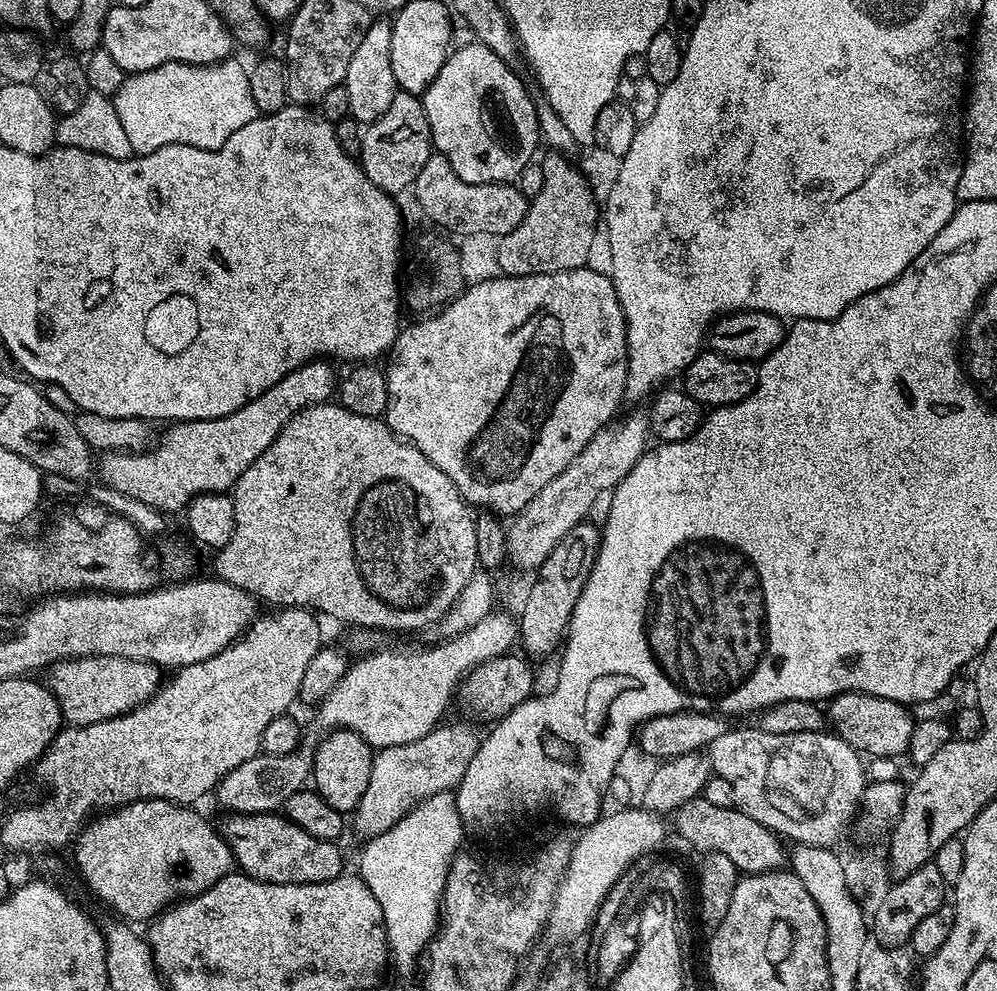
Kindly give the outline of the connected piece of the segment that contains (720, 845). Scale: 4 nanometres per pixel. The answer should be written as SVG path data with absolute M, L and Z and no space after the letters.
M697 798L676 809L674 819L677 834L690 847L697 848L700 854L726 854L726 858L734 862L737 873L775 872L785 867L786 848L783 848L785 845L781 837L762 826L762 822L754 822L754 818L750 818L737 807L714 806L703 798Z

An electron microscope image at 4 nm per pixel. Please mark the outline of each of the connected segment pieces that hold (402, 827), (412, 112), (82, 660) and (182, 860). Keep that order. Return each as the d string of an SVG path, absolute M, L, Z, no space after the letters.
M452 792L434 794L414 810L394 822L390 830L363 845L358 875L370 886L370 894L382 906L391 963L402 975L417 971L428 943L440 926L440 905L452 860L461 851L460 839L466 835Z
M396 91L386 112L363 131L358 163L366 178L370 178L370 182L374 182L374 186L378 186L383 192L407 193L418 178L422 166L426 166L426 158L434 154L432 131L426 118L423 99L411 92Z
M79 656L76 660L60 660L47 669L46 675L48 689L60 704L61 717L78 728L134 710L147 702L162 684L161 669L155 664L117 656Z
M135 800L133 804L123 805L115 810L105 811L103 814L97 815L80 833L75 841L76 848L76 868L80 871L80 876L84 879L84 884L101 900L104 904L109 904L114 911L117 912L119 919L124 922L137 922L136 920L144 920L148 922L153 919L161 910L169 907L173 902L179 901L181 897L187 898L197 896L206 890L210 890L210 886L214 886L214 882L221 880L223 876L229 875L233 871L234 861L232 858L232 848L224 841L224 837L208 820L203 820L196 813L197 809L192 806L176 804L172 800Z

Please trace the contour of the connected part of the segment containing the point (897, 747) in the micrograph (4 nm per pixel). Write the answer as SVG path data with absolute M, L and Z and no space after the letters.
M843 692L832 697L826 704L826 720L831 731L865 757L903 757L907 753L914 727L914 719L908 712L911 711L903 704L865 692Z

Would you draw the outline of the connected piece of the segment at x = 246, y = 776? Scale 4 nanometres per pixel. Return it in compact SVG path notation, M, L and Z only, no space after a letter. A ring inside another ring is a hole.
M301 743L285 756L265 756L263 754L234 766L226 778L222 778L214 789L214 797L228 814L249 816L255 812L276 812L283 809L295 792L301 791L309 783L312 774L313 745ZM305 783L305 784L304 784Z

